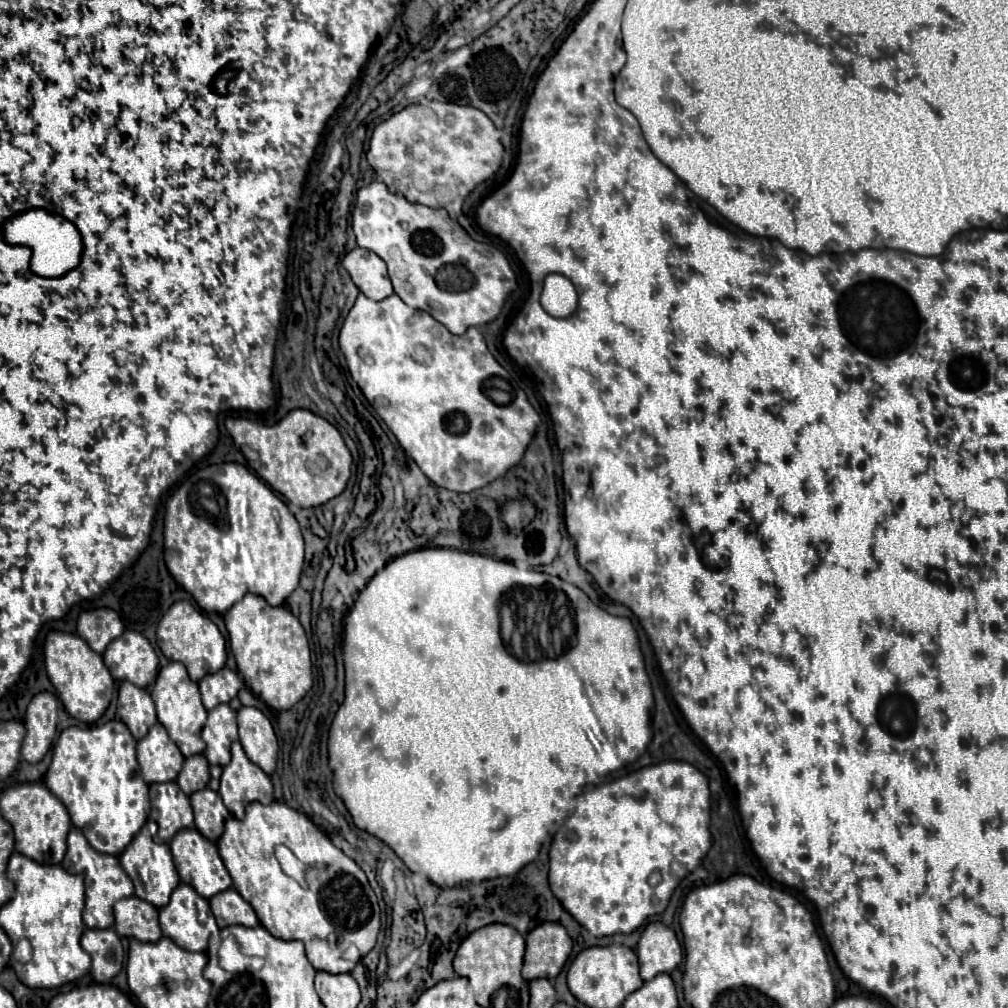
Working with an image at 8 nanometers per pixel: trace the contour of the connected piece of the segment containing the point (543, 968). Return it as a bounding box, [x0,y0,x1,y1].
[523,923,571,981]

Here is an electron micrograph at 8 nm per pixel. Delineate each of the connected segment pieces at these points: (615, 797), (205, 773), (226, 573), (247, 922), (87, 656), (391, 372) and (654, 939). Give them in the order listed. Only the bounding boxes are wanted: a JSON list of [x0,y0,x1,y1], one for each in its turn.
[[549,761,711,937],[177,755,211,795],[165,463,303,613],[209,887,259,927],[45,631,115,723],[339,293,539,493],[637,923,683,979]]

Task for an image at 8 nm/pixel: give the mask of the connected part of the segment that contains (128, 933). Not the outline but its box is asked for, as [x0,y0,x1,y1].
[113,895,161,943]

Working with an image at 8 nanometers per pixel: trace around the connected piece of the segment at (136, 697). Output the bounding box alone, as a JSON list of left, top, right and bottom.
[117,681,157,739]

